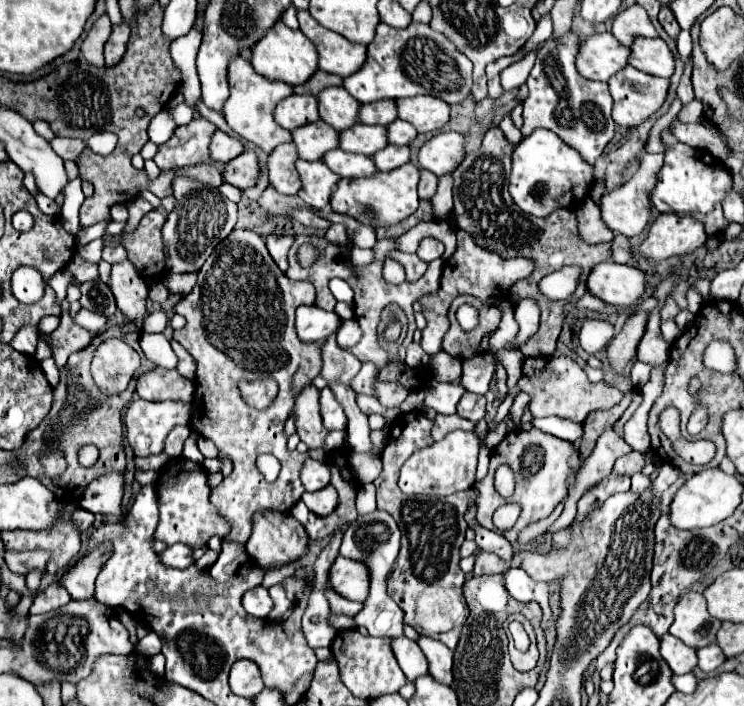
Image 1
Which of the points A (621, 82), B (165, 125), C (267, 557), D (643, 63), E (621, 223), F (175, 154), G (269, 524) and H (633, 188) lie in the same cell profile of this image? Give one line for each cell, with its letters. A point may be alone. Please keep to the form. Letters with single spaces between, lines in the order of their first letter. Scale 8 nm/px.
A
B
C G
D
E H
F

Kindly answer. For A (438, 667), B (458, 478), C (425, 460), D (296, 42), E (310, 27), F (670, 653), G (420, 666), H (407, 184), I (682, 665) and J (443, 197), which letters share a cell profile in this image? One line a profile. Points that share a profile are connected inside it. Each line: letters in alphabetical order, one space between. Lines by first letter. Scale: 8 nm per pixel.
A
B C
D
E
F I
G
H
J

